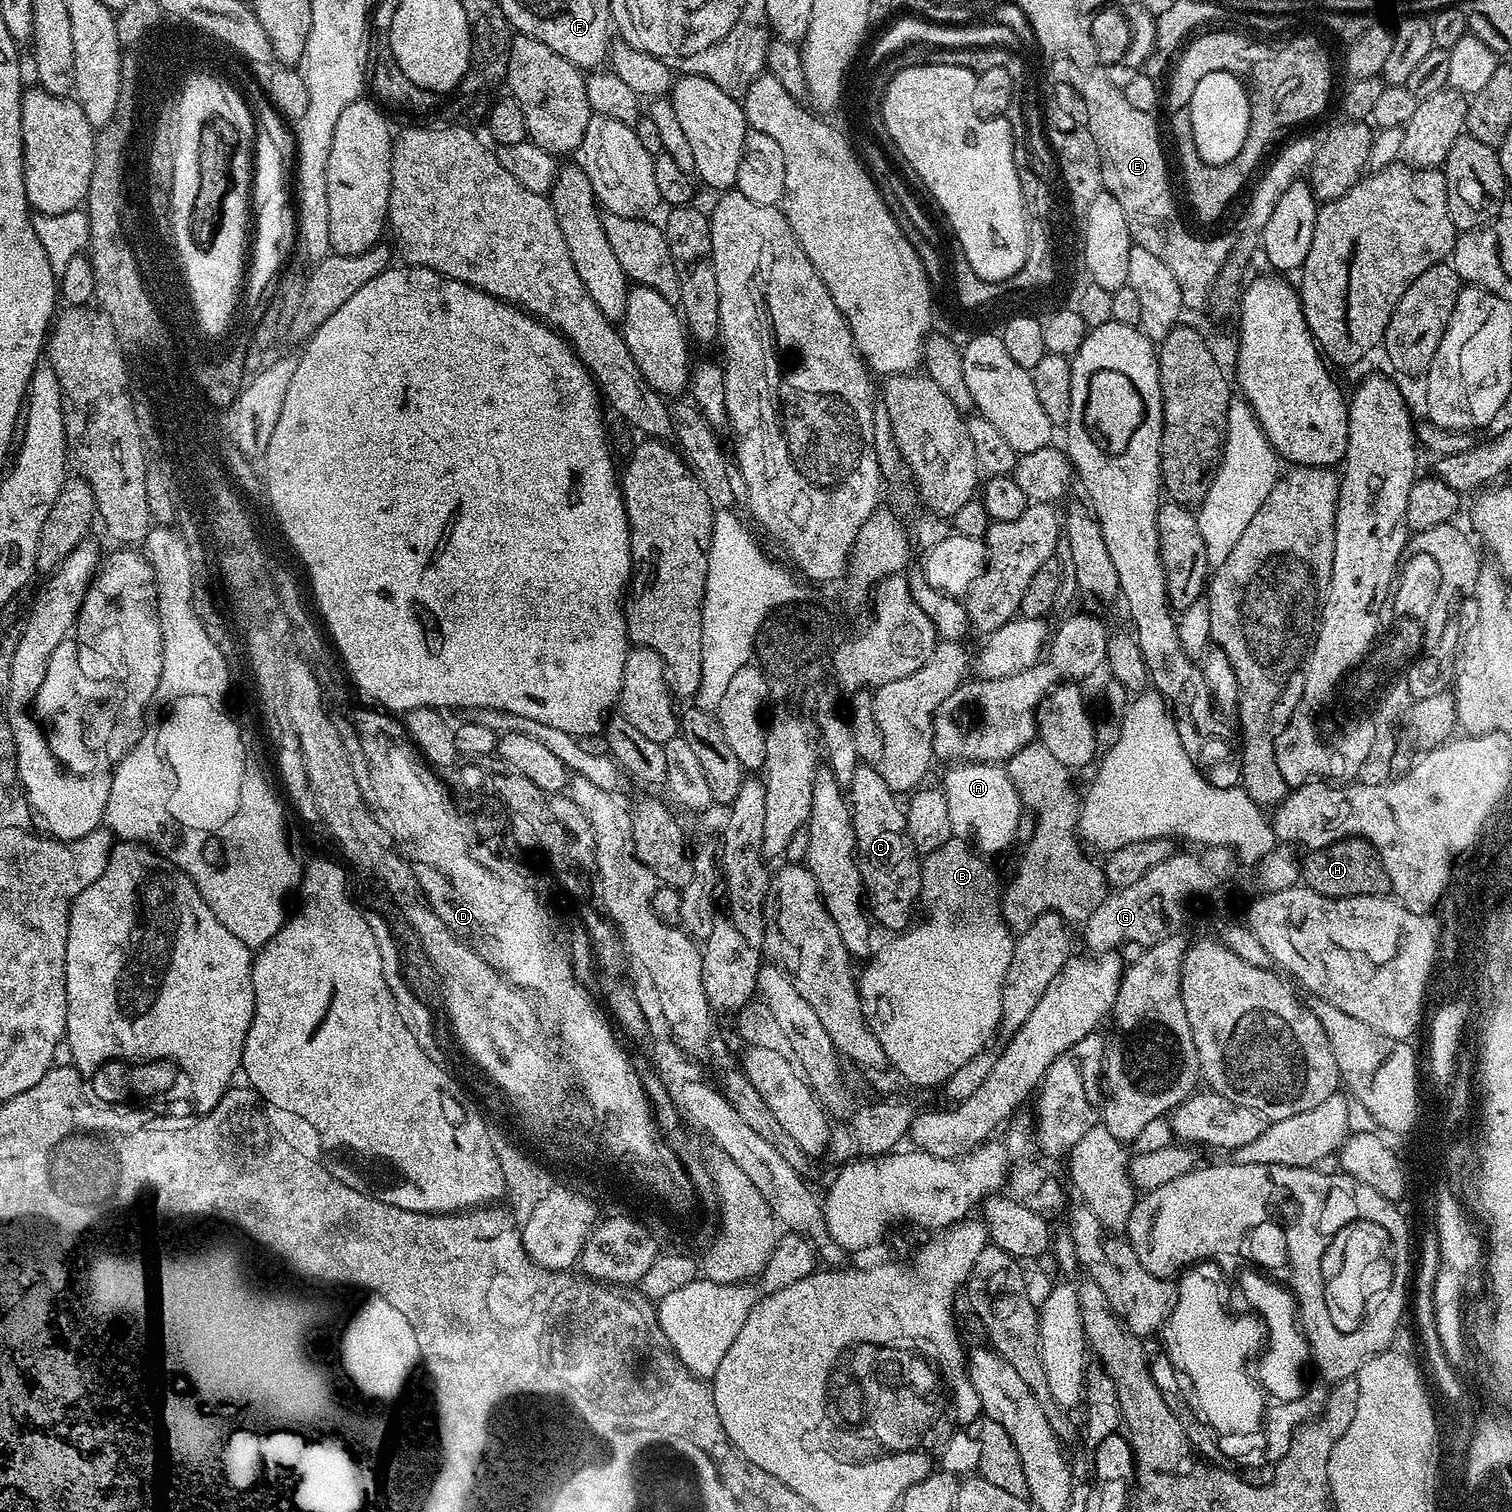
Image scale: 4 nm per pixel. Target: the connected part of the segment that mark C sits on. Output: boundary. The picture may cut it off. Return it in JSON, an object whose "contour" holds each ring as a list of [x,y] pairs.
{"contour":[[[857,763],[853,780],[846,785],[846,799],[852,810],[856,865],[864,884],[867,911],[877,925],[880,923],[889,928],[889,933],[899,934],[913,923],[912,907],[916,908],[921,899],[921,857],[908,833],[905,809],[901,801],[900,804],[896,801],[899,800],[897,793],[886,786],[886,778],[882,778],[875,764]]]}

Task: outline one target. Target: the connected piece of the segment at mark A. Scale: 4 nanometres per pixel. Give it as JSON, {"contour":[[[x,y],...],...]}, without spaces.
{"contour":[[[956,762],[949,768],[952,769],[944,776],[942,791],[953,833],[971,837],[981,853],[1002,851],[1015,838],[1022,813],[1020,795],[1016,793],[1007,771],[1000,764],[971,762]]]}

